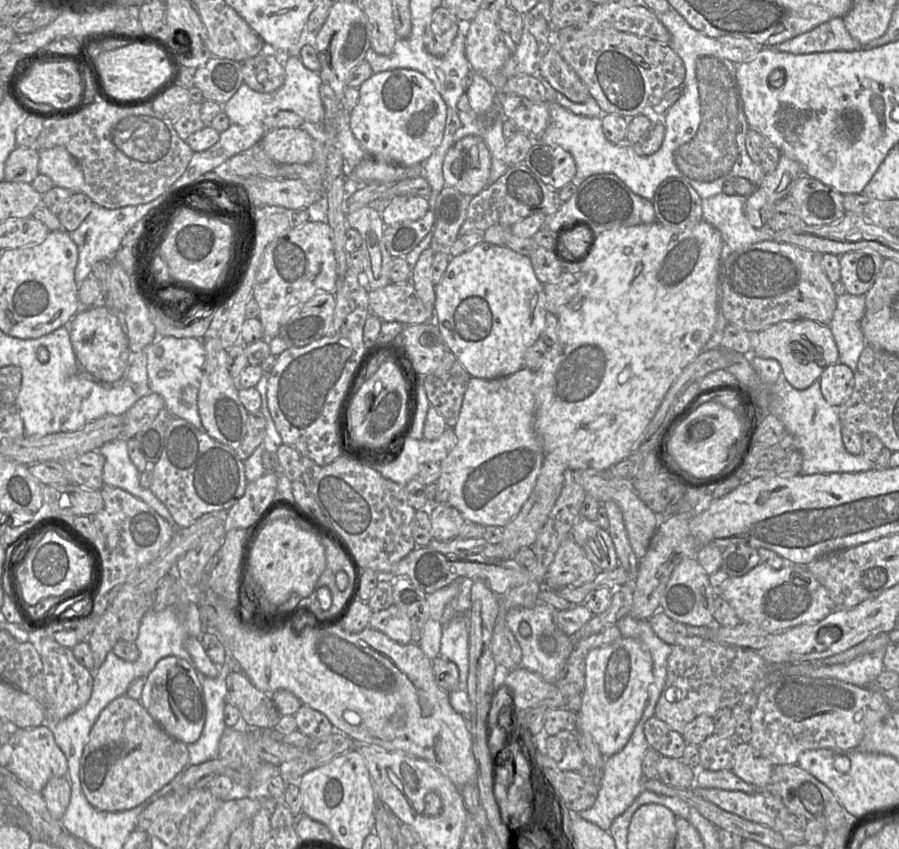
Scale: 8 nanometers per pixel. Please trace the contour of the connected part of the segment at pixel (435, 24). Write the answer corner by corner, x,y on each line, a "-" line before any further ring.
442,5
434,10
425,28
426,51
442,57
450,49
458,33
459,19

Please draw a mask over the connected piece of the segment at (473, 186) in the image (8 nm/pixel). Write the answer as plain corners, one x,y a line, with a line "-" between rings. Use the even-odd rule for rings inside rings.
465,136
449,148
442,170
446,186
466,196
475,196
487,187
490,151
481,137

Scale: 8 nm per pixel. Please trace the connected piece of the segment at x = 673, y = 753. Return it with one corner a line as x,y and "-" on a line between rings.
653,716
645,723
644,734
649,747
661,756
681,760
687,743
668,724

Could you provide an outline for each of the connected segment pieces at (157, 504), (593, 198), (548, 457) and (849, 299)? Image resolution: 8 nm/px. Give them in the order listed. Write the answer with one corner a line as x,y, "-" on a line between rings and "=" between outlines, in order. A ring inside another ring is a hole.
117,438
105,443
98,451
104,456
102,479
104,485
120,488
145,502
162,516
174,530
179,528
166,506
150,488
140,485
140,471
132,463
127,449
127,440
=
611,173
595,174
581,182
571,198
563,202
552,216
547,216
545,227
553,232
561,224
574,219
588,221
597,234
614,227
651,224
656,221
652,201
635,194
=
545,454
540,473
529,498
519,513
503,528
501,544
509,554
515,555
521,548
530,547
535,542
562,490
566,469
566,465
555,454
=
846,293
837,297
836,309
829,328
833,334
839,351
839,362
847,365
854,373
857,369
858,361
863,352
866,341
863,335
861,322
866,312
865,295
852,295

